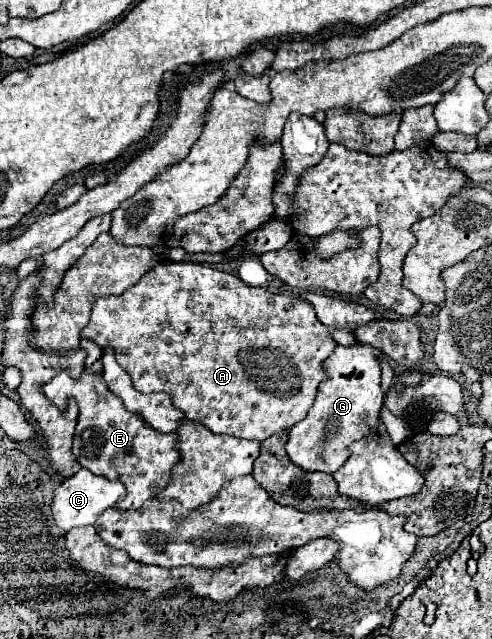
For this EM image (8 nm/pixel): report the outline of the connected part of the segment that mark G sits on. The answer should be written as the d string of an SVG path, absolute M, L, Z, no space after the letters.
M339 345L329 359L325 361L325 371L329 377L321 381L317 389L317 397L313 407L309 409L307 417L299 421L291 431L289 431L289 441L287 441L287 455L289 459L299 465L305 471L323 471L323 473L335 473L347 459L349 459L349 445L353 441L363 439L373 427L379 423L379 409L383 405L383 391L381 391L381 367L379 361L373 353L375 349L371 345L355 345L355 347L343 347Z

